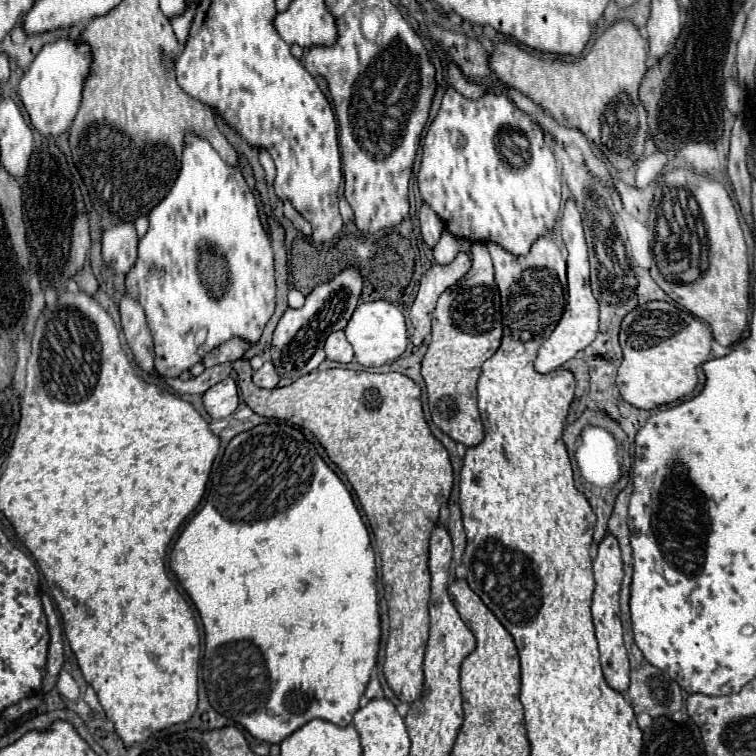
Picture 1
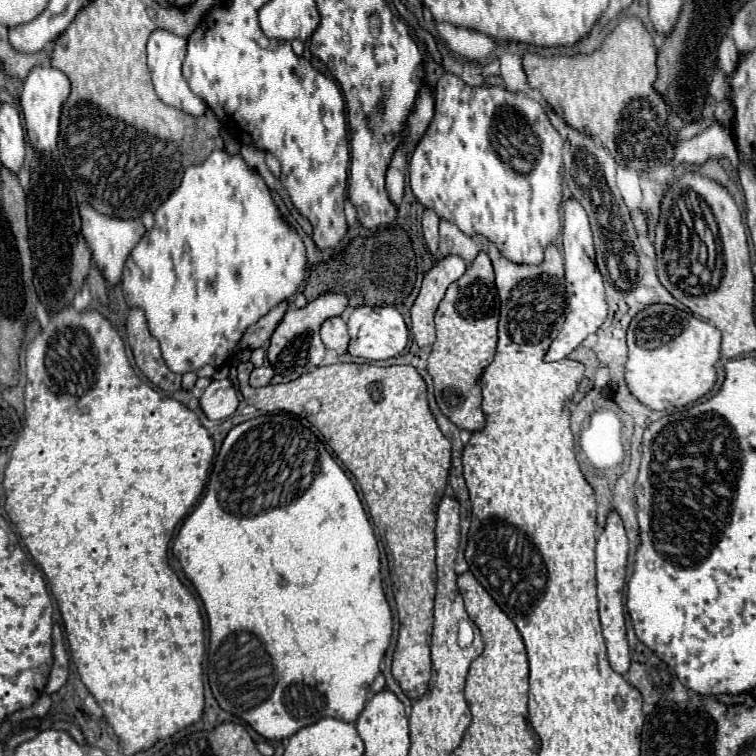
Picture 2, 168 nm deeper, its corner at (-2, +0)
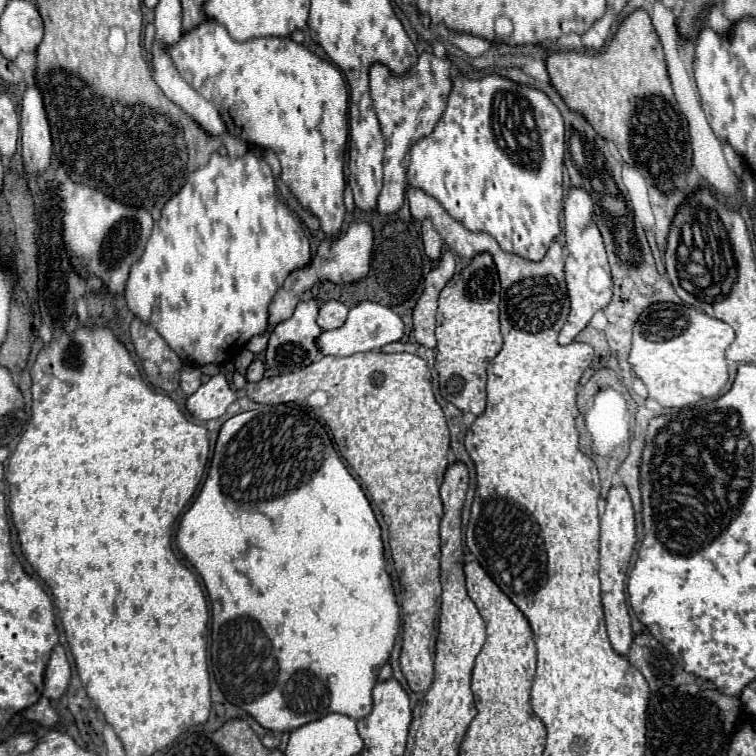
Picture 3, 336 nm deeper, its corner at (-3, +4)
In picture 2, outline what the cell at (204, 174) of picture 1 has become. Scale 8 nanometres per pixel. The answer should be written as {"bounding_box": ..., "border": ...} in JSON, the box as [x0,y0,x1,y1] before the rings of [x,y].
{"bounding_box":[121,150,307,374],"border":[[[213,150],[205,162],[189,166],[185,170],[179,188],[155,210],[155,226],[141,238],[141,242],[129,254],[129,258],[125,262],[121,284],[123,284],[123,294],[125,294],[127,304],[137,306],[145,312],[149,330],[161,344],[161,354],[163,354],[163,360],[167,362],[167,368],[175,374],[185,374],[185,372],[197,372],[205,364],[211,364],[213,368],[223,366],[231,348],[239,342],[241,334],[251,324],[255,324],[261,316],[265,316],[273,306],[277,306],[279,302],[283,302],[285,298],[295,294],[299,284],[305,280],[305,266],[307,266],[305,246],[303,246],[301,238],[297,236],[297,232],[291,226],[287,226],[287,222],[281,218],[263,178],[255,170],[251,170],[241,156],[229,156],[223,150]]]}

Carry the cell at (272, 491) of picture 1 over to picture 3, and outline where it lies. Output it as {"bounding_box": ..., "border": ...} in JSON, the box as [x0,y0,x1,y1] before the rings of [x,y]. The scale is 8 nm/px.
{"bounding_box":[176,404,400,732],"border":[[[278,404],[260,406],[256,410],[240,412],[228,418],[222,424],[216,440],[208,478],[192,506],[180,518],[176,544],[202,576],[209,601],[212,602],[212,670],[220,690],[232,704],[252,714],[260,726],[274,732],[290,732],[312,720],[324,718],[330,712],[346,714],[354,720],[362,720],[366,714],[370,714],[372,688],[378,680],[380,668],[388,662],[394,648],[394,640],[400,628],[400,610],[390,574],[386,572],[382,530],[372,512],[372,506],[360,484],[338,458],[324,426],[312,416],[312,412],[296,404]]]}

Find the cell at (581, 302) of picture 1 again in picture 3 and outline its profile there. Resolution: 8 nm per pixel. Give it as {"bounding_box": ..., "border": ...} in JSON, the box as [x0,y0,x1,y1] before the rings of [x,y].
{"bounding_box":[558,188,612,344],"border":[[[570,188],[568,198],[564,202],[564,236],[566,236],[566,250],[568,250],[565,261],[565,281],[570,298],[570,316],[564,328],[560,330],[558,336],[560,344],[570,344],[576,338],[576,334],[588,326],[590,318],[598,310],[606,308],[612,298],[610,266],[592,208],[594,208],[592,198],[584,188]]]}

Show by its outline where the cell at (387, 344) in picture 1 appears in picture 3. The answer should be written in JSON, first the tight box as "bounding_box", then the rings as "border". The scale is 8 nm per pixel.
{"bounding_box":[316,302,404,356],"border":[[[360,302],[354,308],[350,308],[346,322],[340,328],[324,330],[316,338],[316,346],[322,354],[332,356],[352,356],[358,352],[370,352],[380,350],[382,346],[396,342],[404,336],[404,324],[396,312],[392,312],[388,306],[382,306],[378,302]]]}

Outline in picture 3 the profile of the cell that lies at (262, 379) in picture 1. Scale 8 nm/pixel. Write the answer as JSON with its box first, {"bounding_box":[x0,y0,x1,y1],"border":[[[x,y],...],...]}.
{"bounding_box":[246,360,264,382],"border":[[[254,360],[246,370],[246,380],[258,382],[258,380],[262,380],[262,376],[264,376],[264,364],[260,360]]]}

